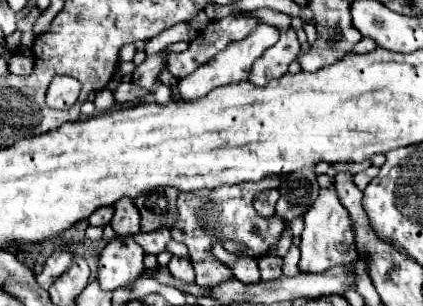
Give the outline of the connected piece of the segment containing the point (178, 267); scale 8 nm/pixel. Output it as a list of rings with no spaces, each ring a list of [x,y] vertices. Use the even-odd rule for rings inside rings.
[[[172,256],[168,268],[170,268],[170,272],[172,272],[174,278],[186,280],[188,284],[195,282],[194,269],[188,257]]]

